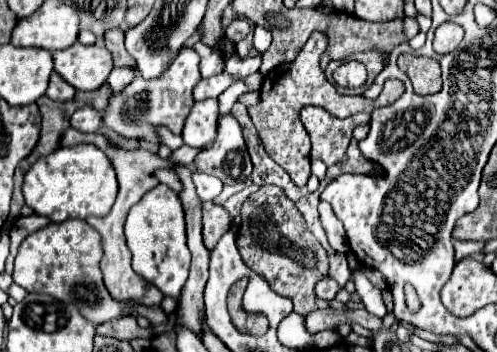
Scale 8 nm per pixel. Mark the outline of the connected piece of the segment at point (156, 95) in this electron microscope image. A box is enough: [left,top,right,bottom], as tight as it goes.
[104,47,202,141]

